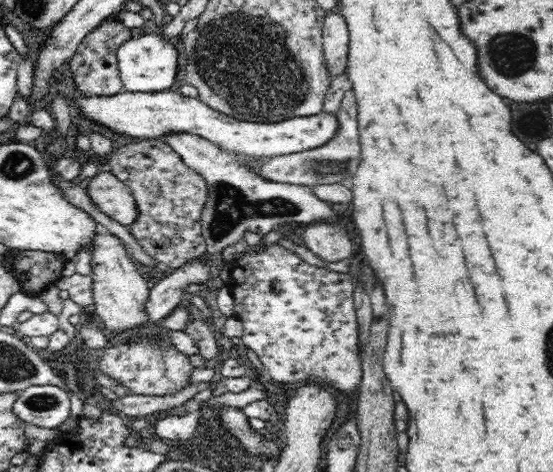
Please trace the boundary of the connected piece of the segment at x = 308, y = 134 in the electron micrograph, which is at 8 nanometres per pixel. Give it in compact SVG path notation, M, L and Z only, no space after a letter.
M122 91L115 96L89 96L78 99L81 114L118 135L133 137L134 141L161 139L170 133L193 133L234 155L274 157L298 151L311 150L324 145L334 137L339 125L336 113L320 112L310 117L293 117L279 122L240 121L205 105L198 98L184 97L180 91L132 93Z

